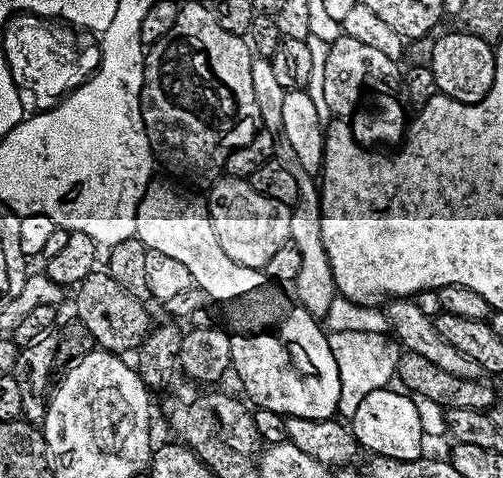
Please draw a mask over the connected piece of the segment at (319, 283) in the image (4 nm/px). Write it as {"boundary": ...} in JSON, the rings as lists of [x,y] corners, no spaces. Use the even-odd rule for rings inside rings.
{"boundary":[[[252,57],[253,64],[253,96],[257,96],[257,108],[259,109],[259,121],[262,129],[275,135],[275,158],[289,168],[289,173],[297,179],[297,200],[291,207],[291,219],[289,220],[290,244],[297,248],[301,254],[301,268],[293,281],[293,294],[299,305],[316,316],[326,316],[331,302],[337,296],[335,280],[329,268],[329,256],[325,252],[325,244],[321,240],[321,204],[319,196],[320,187],[317,185],[316,175],[305,172],[301,168],[301,160],[297,160],[297,152],[289,148],[289,140],[283,134],[281,124],[281,108],[285,104],[287,91],[277,84],[276,74],[273,72],[273,64],[270,57]]]}

